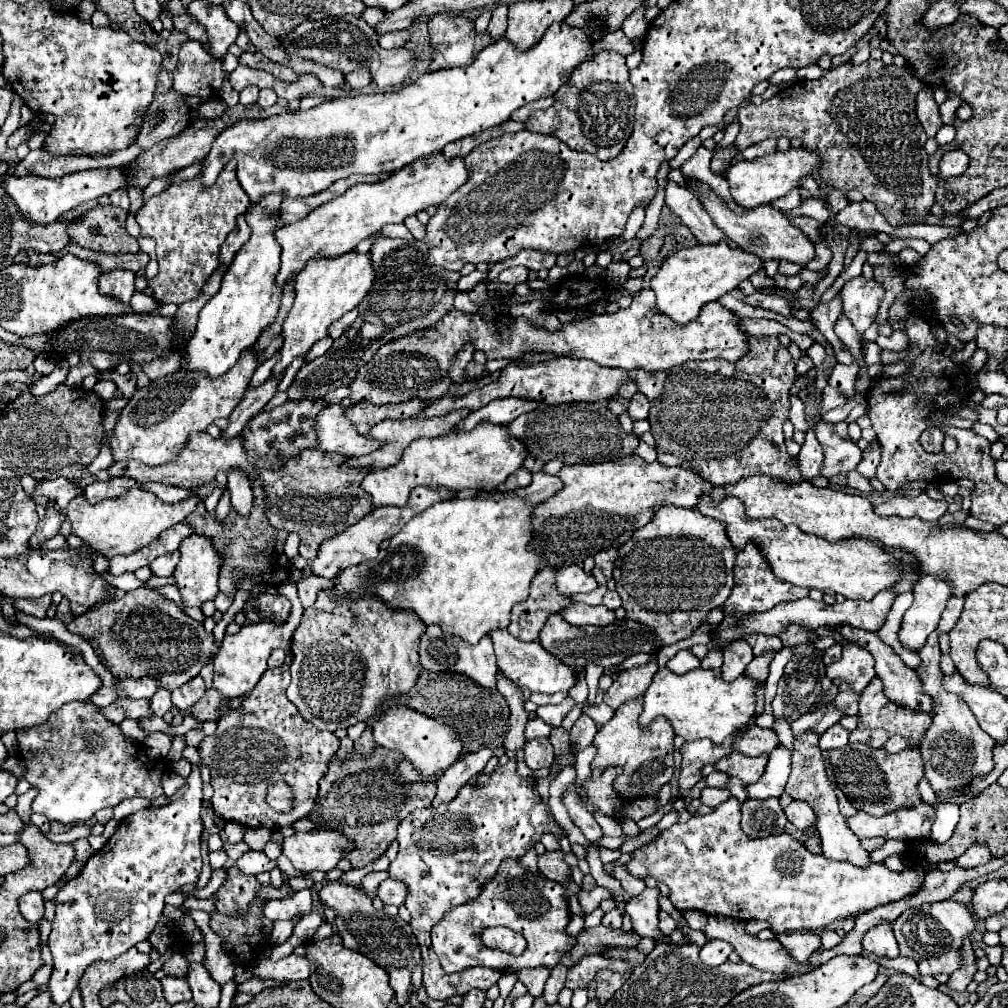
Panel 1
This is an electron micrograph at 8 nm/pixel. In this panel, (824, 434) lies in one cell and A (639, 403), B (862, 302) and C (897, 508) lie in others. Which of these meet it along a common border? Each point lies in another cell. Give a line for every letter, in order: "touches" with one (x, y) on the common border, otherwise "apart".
A: apart
B: apart
C: apart

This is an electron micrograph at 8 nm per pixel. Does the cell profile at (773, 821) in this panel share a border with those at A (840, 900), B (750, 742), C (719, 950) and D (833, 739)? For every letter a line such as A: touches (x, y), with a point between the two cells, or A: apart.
A: touches (746, 833)
B: apart
C: apart
D: apart

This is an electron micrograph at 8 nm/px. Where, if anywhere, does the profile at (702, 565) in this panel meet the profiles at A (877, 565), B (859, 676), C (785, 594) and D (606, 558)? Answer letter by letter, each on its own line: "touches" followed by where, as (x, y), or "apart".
A: touches (723, 527)
B: apart
C: touches (733, 579)
D: touches (613, 563)

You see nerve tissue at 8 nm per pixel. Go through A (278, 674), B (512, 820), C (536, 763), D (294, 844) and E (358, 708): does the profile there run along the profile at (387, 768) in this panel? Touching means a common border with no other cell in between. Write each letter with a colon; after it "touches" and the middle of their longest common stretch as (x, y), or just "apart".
A: touches (317, 786)
B: touches (406, 816)
C: apart
D: touches (340, 834)
E: apart

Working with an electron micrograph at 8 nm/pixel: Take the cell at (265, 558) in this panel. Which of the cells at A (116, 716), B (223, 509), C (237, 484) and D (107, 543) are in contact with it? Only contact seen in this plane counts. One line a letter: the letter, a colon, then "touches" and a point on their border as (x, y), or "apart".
A: apart
B: touches (224, 519)
C: touches (250, 509)
D: touches (191, 512)

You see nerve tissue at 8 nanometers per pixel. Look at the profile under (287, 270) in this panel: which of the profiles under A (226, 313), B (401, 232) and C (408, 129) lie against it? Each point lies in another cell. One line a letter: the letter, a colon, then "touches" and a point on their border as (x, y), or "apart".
A: touches (279, 259)
B: touches (388, 224)
C: touches (413, 162)

